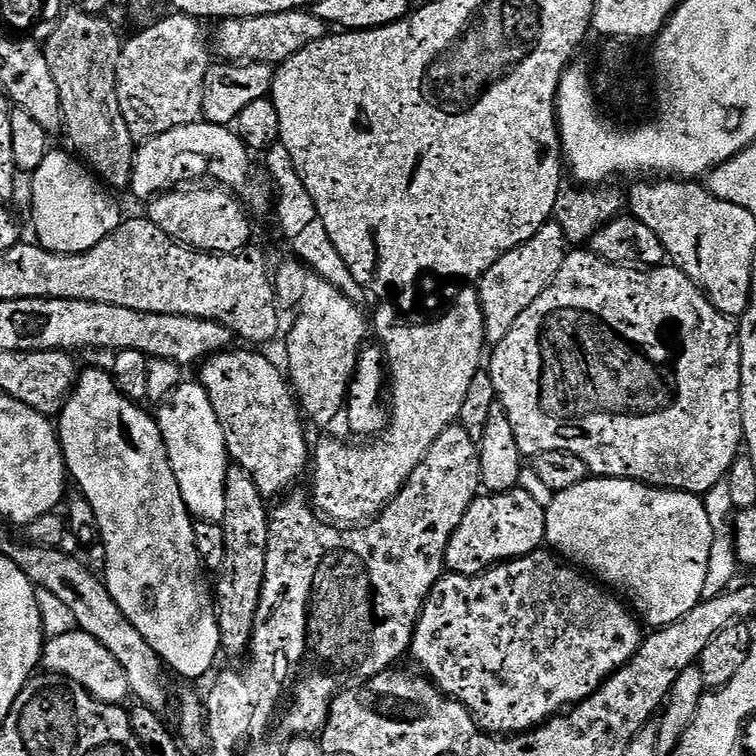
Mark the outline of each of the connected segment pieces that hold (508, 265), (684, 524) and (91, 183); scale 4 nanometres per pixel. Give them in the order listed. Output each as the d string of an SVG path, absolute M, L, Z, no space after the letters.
M555 220L543 224L534 234L534 238L520 244L514 250L502 254L490 270L486 270L478 281L480 305L484 315L484 338L489 345L501 344L510 334L514 322L522 318L522 314L552 284L558 274L566 255L564 232Z
M589 478L583 480L578 486L570 486L570 490L555 493L552 501L546 506L544 521L546 522L544 538L549 549L555 550L561 557L575 562L581 569L591 573L597 581L603 582L609 589L615 590L621 597L627 598L631 607L642 617L643 623L645 625L653 624L651 626L653 629L659 630L665 628L667 624L678 622L683 616L690 614L690 610L694 610L694 606L703 600L702 586L705 585L707 563L710 562L712 528L704 509L703 499L699 495L679 490L649 487L646 484L637 483L635 480Z
M49 151L42 166L38 166L36 171L31 173L32 224L36 227L35 239L40 247L48 252L60 252L64 256L73 256L76 252L85 252L98 246L102 238L109 236L119 226L122 215L120 216L119 206L107 196L109 193L102 187L101 181L75 155L65 152Z

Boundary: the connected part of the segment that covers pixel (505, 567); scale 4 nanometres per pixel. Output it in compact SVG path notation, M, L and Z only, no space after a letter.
M537 550L525 556L519 556L517 560L498 564L486 572L478 573L477 576L457 576L455 574L441 576L420 612L416 629L412 635L410 656L420 663L421 670L419 669L419 671L431 680L444 695L452 697L475 716L477 724L485 733L527 734L541 727L553 716L563 713L569 706L578 705L588 696L592 696L601 684L605 684L609 677L620 668L624 668L634 658L634 654L640 649L642 624L630 611L627 603L624 603L625 605L620 603L624 602L619 595L613 594L603 583L589 578L579 567L573 566L567 559L557 555L555 551Z

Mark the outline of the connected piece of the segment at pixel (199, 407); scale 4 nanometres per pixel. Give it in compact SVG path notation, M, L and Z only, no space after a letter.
M181 382L158 409L160 409L160 416L158 415L160 433L184 505L197 521L209 520L211 523L221 525L225 513L224 483L230 457L224 444L223 427L216 417L206 389L198 382L193 384Z

